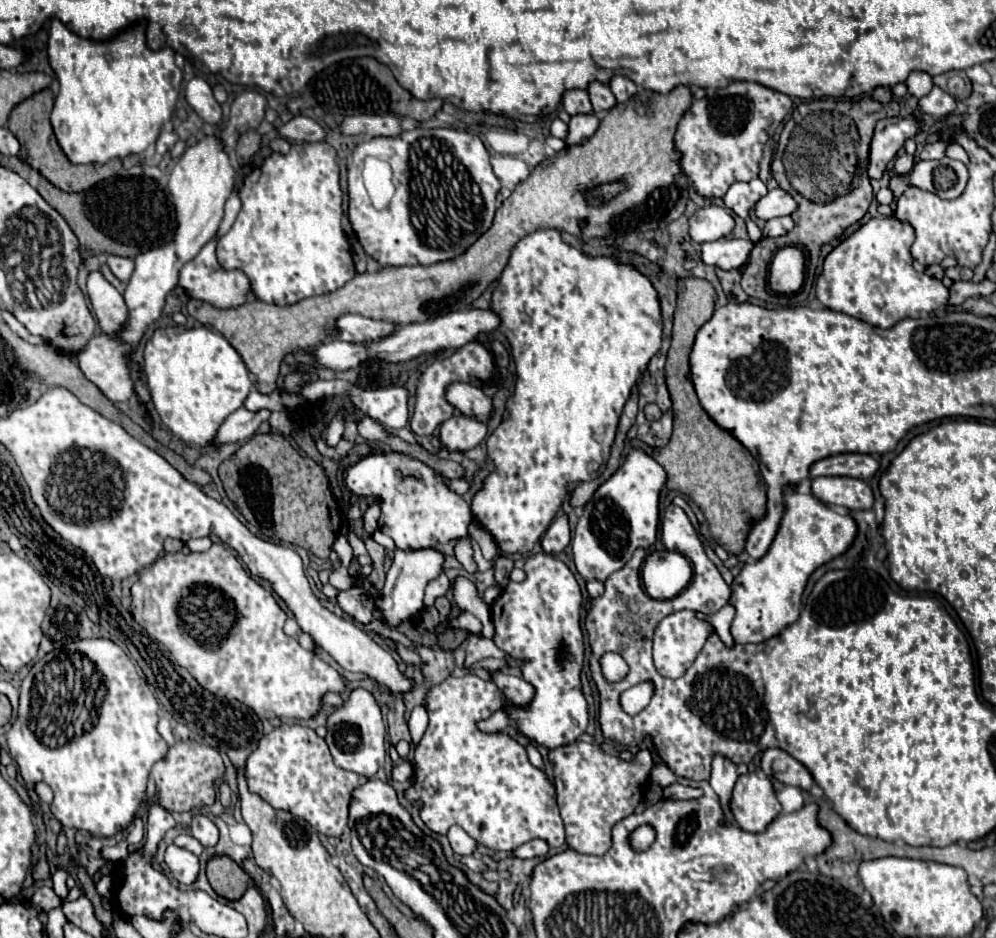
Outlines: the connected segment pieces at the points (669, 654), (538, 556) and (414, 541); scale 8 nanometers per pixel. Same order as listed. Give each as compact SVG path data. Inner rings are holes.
M677 611L667 615L655 629L655 639L653 639L653 659L655 667L663 677L683 677L685 671L693 665L695 657L703 649L705 641L711 635L711 625L695 615L695 611Z
M535 553L525 559L525 581L523 583L509 583L501 595L491 605L491 619L495 625L493 641L499 649L503 649L511 659L521 659L521 667L533 667L533 675L529 675L529 683L535 687L533 701L525 707L513 707L507 703L515 727L533 743L539 743L547 749L555 749L579 739L589 725L589 705L581 689L581 669L585 657L583 645L583 631L581 631L581 587L575 581L575 575L569 567L549 553Z
M401 453L370 454L344 474L351 493L381 501L379 529L395 541L397 549L425 549L437 543L467 537L471 509L461 495L447 489L441 475Z

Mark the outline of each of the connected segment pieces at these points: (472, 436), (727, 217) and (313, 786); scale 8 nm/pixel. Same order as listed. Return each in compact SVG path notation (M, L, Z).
M457 413L441 425L441 443L449 451L467 451L477 447L487 435L487 423Z
M707 205L689 217L689 237L697 243L717 241L729 235L735 227L733 215L719 205Z
M279 725L267 733L247 757L245 781L249 791L265 799L271 807L305 819L317 833L337 837L347 827L351 793L355 787L367 783L367 777L339 769L333 763L325 739L317 737L313 729Z

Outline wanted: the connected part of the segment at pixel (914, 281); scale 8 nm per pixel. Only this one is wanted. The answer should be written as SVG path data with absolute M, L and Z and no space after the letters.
M895 217L869 219L825 257L815 283L817 299L833 311L859 317L881 329L889 329L905 317L929 317L935 309L947 305L949 289L939 279L913 269L909 253L913 241L915 231L907 221Z

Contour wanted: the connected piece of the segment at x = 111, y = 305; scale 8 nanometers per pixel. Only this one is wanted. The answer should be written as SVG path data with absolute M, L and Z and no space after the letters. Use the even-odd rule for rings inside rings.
M91 271L87 277L87 295L101 331L115 333L127 319L127 307L121 293L99 271Z

